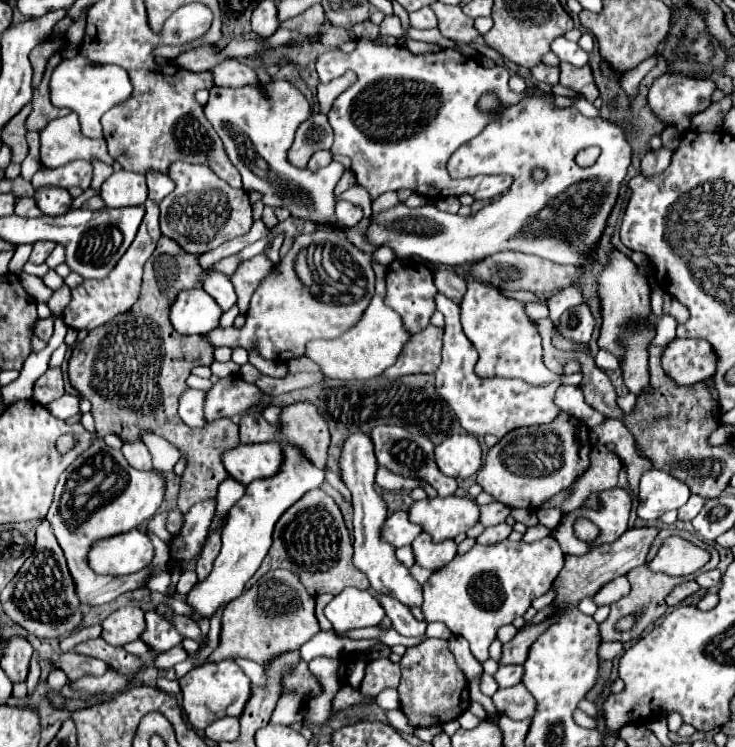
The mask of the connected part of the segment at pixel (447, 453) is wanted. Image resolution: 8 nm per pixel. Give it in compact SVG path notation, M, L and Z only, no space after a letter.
M451 435L435 447L435 461L449 477L471 477L481 467L481 445L473 435Z

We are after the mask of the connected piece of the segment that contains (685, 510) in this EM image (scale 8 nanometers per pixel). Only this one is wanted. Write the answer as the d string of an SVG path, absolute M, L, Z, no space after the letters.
M691 495L689 501L679 509L679 519L681 521L691 521L705 505L705 499L701 495Z

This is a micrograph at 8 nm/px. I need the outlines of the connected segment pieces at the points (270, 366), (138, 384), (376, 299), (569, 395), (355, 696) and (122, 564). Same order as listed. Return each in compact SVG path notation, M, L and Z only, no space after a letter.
M251 353L249 355L249 363L255 365L263 375L269 375L269 377L287 377L287 367L279 367L275 361L259 359L259 353Z
M161 237L155 253L149 257L145 265L143 275L143 289L137 299L137 303L119 317L111 319L107 325L95 327L89 331L89 335L79 343L77 349L73 349L69 359L69 381L77 389L77 393L83 399L89 399L91 413L95 417L97 433L101 437L113 433L123 443L141 441L143 433L155 433L163 439L167 439L171 445L175 445L181 451L181 457L187 459L185 471L181 477L181 491L179 491L179 511L187 513L195 503L217 497L217 487L221 481L225 481L229 475L223 469L221 455L229 449L235 449L239 445L239 427L229 418L216 421L216 427L189 427L183 423L183 419L177 413L177 399L179 393L187 387L185 379L189 377L191 369L197 365L211 365L213 359L213 345L209 341L193 341L193 337L181 335L173 329L169 321L169 309L175 303L175 297L183 289L199 289L201 287L201 267L199 267L199 255L191 255L181 249L175 241Z
M373 263L373 271L377 275L375 295L363 315L363 321L355 325L355 329L347 331L347 335L331 341L311 341L307 343L307 357L313 359L325 377L331 379L373 379L379 377L387 367L391 367L403 347L409 343L409 331L405 329L401 317L383 303L385 297L385 271L387 267L381 263Z
M561 385L561 389L555 395L555 403L569 415L581 419L587 427L595 427L599 423L603 423L603 415L599 411L595 411L591 405L585 403L583 399L583 391L579 387L571 387L571 385Z
M341 683L339 693L333 697L333 709L339 711L339 709L351 707L351 705L355 705L355 703L367 703L367 701L371 701L371 697L365 697L365 695L361 695L357 689L351 689L349 685Z
M133 529L131 533L123 533L123 537L111 537L107 541L99 541L95 549L91 549L91 569L103 575L127 575L143 571L151 565L155 557L155 549L151 539Z

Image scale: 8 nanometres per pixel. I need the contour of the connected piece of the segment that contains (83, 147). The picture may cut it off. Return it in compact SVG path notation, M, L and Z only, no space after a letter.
M75 113L51 121L41 135L41 163L47 167L61 167L77 159L99 159L107 165L113 163L103 139L89 139L81 133Z

